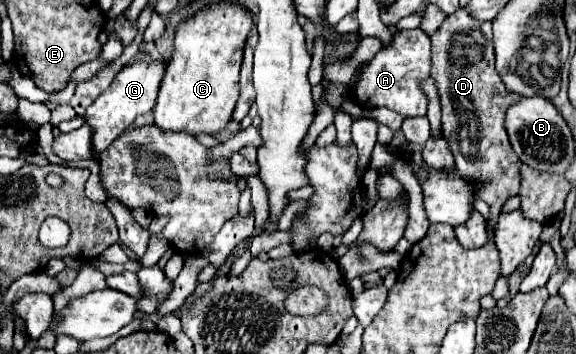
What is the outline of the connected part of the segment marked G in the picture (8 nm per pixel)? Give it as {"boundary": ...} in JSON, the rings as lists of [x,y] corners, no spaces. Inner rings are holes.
{"boundary":[[[152,57],[140,59],[128,67],[124,67],[116,79],[110,83],[110,87],[86,109],[84,119],[94,129],[94,153],[98,157],[100,151],[104,151],[124,129],[128,129],[138,115],[144,115],[152,111],[158,95],[158,85],[164,77],[164,67],[168,61],[156,61]]]}

